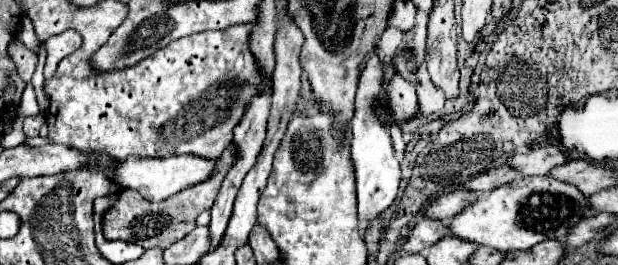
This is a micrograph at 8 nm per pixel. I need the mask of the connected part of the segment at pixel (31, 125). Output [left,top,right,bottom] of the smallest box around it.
[24,114,46,136]

